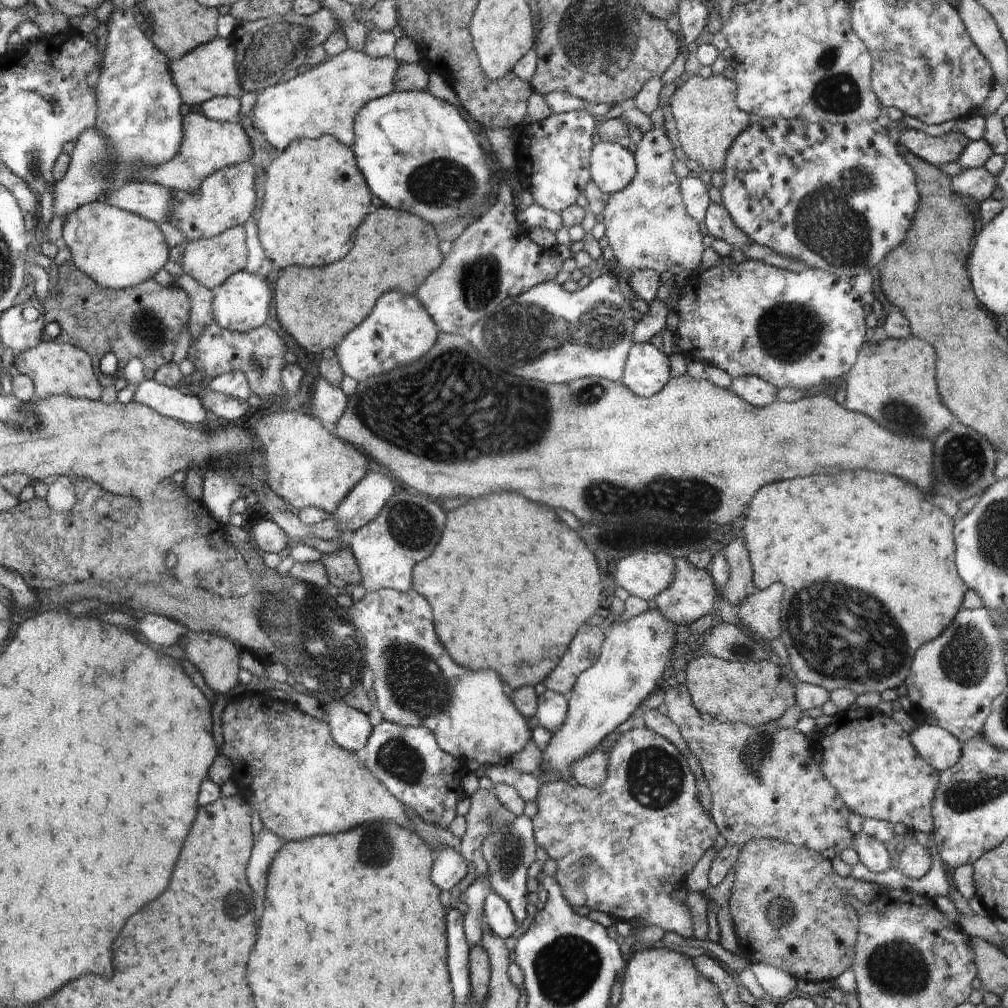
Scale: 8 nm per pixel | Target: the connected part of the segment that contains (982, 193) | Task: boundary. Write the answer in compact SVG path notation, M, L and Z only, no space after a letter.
M984 167L964 169L951 177L951 187L960 198L966 196L979 204L991 196L996 186L996 177Z

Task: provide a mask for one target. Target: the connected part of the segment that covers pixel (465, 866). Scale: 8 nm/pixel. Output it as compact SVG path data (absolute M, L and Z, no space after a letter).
M444 846L436 853L434 866L431 868L432 882L440 890L451 890L470 871L471 865L453 848Z

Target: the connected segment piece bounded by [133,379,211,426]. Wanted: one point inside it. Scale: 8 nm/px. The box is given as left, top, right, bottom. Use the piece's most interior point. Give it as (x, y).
(172, 402)

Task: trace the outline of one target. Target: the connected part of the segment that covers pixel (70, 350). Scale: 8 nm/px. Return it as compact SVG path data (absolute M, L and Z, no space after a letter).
M62 339L42 340L37 347L28 351L15 352L14 364L20 375L29 376L36 388L35 398L45 399L50 395L70 395L78 399L100 400L100 386L94 371L92 361L86 351L78 346L64 342Z

